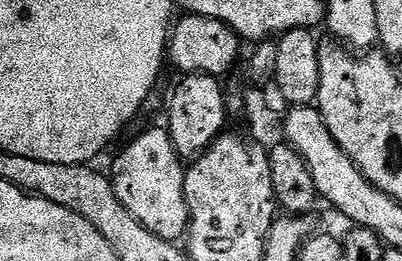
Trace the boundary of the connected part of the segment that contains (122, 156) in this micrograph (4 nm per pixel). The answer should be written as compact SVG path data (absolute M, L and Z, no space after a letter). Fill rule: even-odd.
M170 129L147 130L139 134L115 158L115 167L109 170L117 196L146 226L159 231L164 238L179 240L187 233L191 212L185 194L184 159L171 139Z

